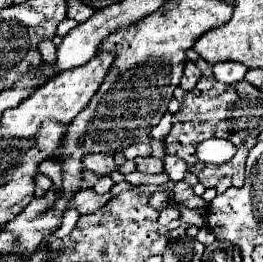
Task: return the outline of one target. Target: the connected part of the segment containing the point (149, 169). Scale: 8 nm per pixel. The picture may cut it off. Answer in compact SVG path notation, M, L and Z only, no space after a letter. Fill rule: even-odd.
M137 157L133 159L135 165L137 165L137 171L143 171L143 173L161 173L163 171L163 161L161 159L155 159L155 157Z

